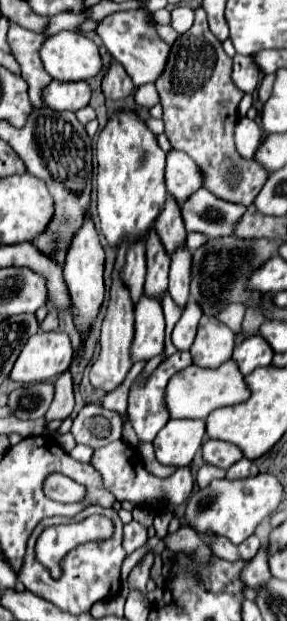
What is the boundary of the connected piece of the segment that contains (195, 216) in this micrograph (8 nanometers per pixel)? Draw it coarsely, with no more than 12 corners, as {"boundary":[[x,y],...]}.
{"boundary":[[200,189],[182,203],[188,231],[234,235],[246,207]]}

